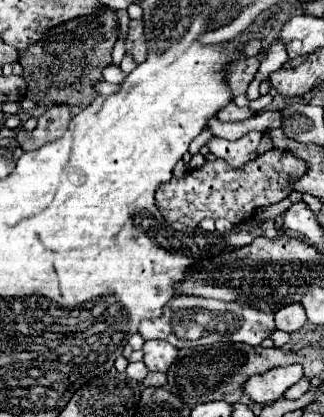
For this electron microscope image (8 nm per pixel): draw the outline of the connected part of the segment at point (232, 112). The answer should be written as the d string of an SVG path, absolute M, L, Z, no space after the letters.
M229 103L227 107L223 107L217 113L219 121L245 121L249 117L253 117L253 111L249 107L237 107L235 103Z

